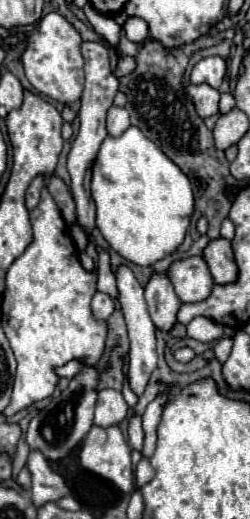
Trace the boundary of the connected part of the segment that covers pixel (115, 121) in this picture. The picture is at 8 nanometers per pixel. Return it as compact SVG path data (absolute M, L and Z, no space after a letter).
M111 106L109 108L109 114L107 114L107 130L109 130L109 136L113 136L113 138L121 136L129 126L131 126L131 122L129 122L127 110L125 108L117 108L117 106Z

